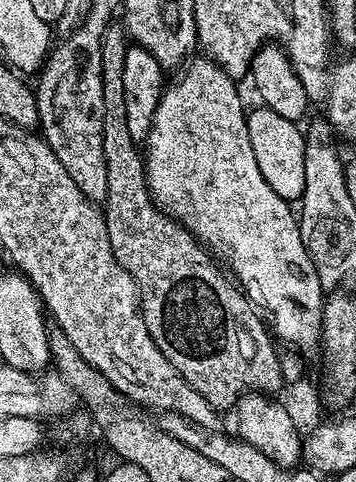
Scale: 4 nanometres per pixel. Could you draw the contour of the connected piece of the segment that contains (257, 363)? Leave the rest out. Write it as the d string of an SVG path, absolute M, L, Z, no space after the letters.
M118 22L111 23L107 32L105 32L102 40L102 84L103 84L103 120L102 120L102 152L106 152L106 200L102 203L104 219L106 220L106 228L110 236L110 248L114 252L114 256L118 260L118 264L122 264L122 268L126 268L130 272L130 276L136 281L136 292L140 296L140 314L144 318L146 328L150 332L150 336L154 340L154 344L158 344L158 348L162 348L162 356L166 356L166 360L170 360L170 364L174 364L174 368L178 368L178 372L186 380L186 384L190 384L202 395L208 399L218 412L224 410L231 411L237 405L237 402L244 394L249 392L259 392L263 395L272 396L279 386L285 385L284 377L280 371L281 357L276 354L276 350L272 347L274 343L273 335L270 333L269 327L266 325L265 319L261 317L255 306L248 301L244 291L227 273L223 274L218 267L212 263L213 255L198 241L195 234L185 229L180 222L176 221L171 214L164 213L157 206L152 198L152 193L148 191L148 175L146 173L146 162L142 157L141 147L130 136L130 128L128 124L128 113L126 112L126 96L125 96L125 56L130 45L127 37L127 31L123 25Z

